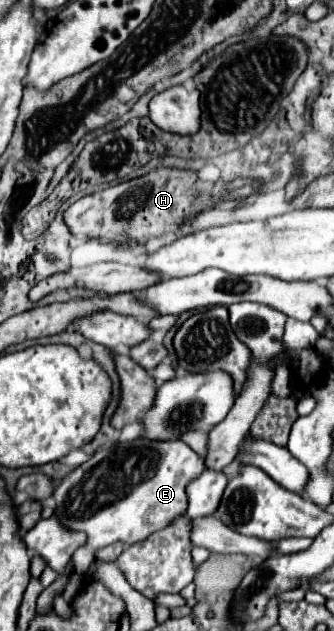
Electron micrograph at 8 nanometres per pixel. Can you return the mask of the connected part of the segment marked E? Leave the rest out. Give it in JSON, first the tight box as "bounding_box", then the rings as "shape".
{"bounding_box":[54,439,204,573],"shape":[[[136,439],[96,451],[90,461],[74,469],[54,491],[54,515],[68,529],[84,531],[88,535],[88,543],[72,557],[76,573],[86,573],[90,569],[96,549],[116,541],[124,541],[126,545],[144,541],[154,531],[172,523],[174,517],[186,513],[186,483],[204,469],[204,459],[180,439]]]}

